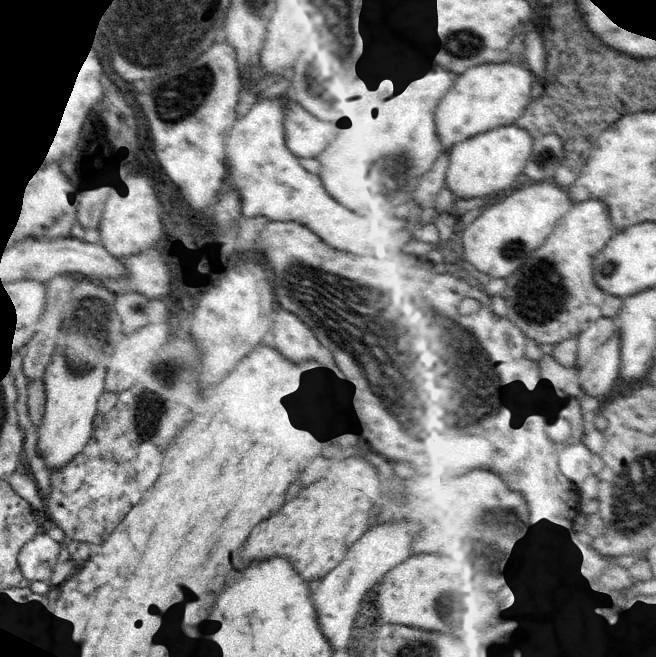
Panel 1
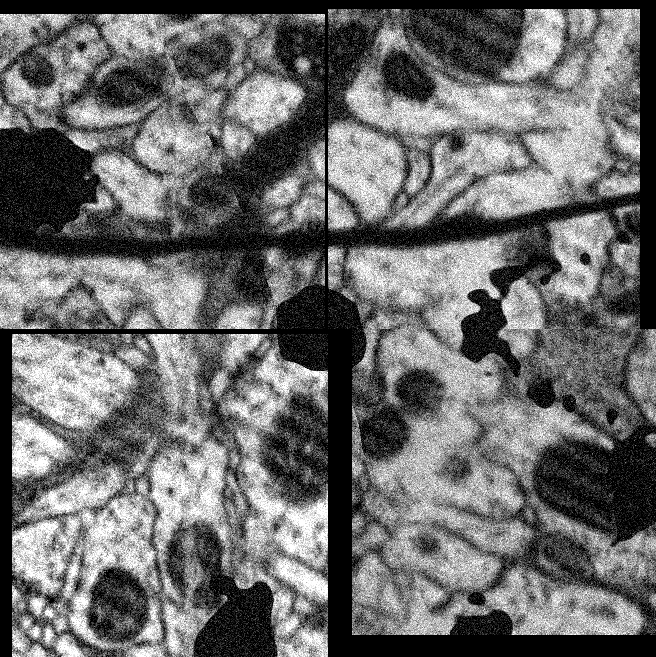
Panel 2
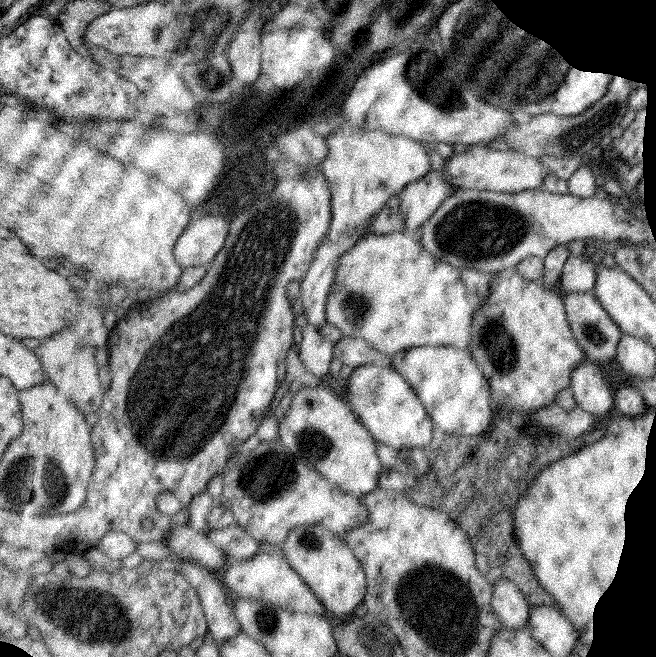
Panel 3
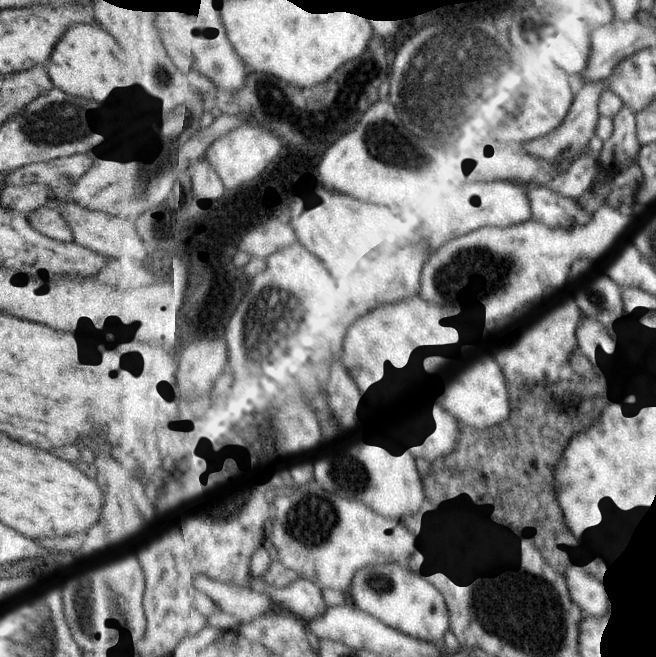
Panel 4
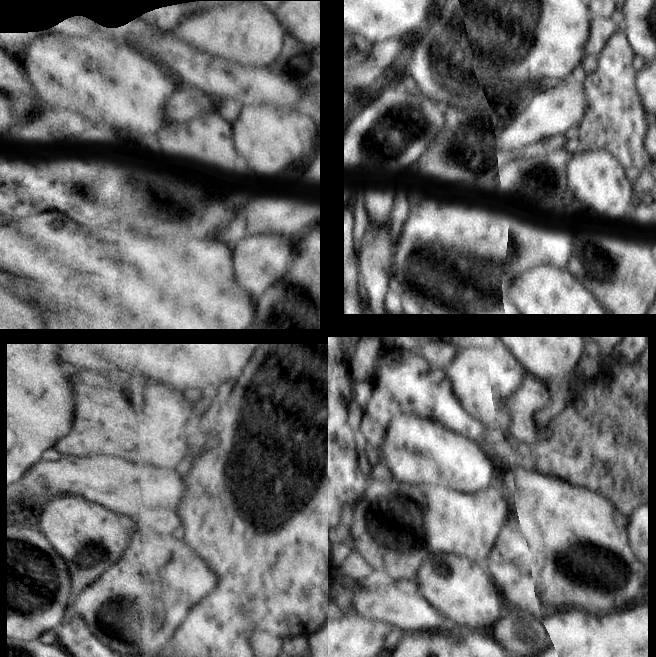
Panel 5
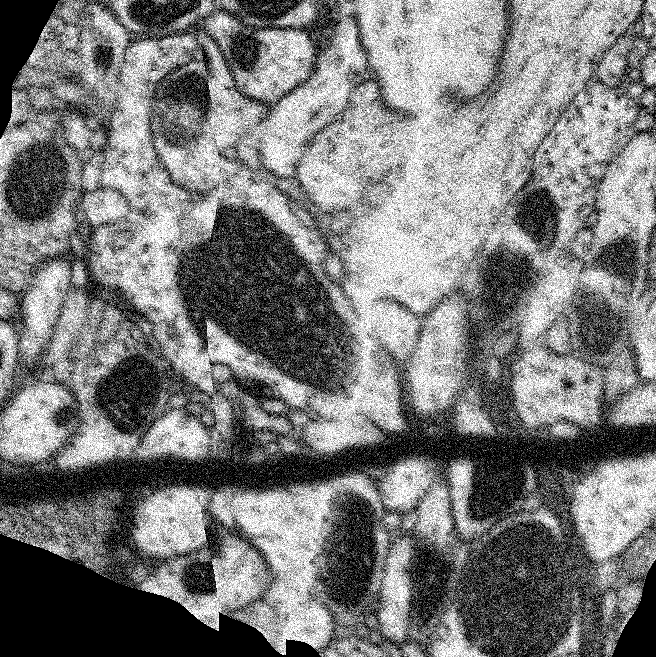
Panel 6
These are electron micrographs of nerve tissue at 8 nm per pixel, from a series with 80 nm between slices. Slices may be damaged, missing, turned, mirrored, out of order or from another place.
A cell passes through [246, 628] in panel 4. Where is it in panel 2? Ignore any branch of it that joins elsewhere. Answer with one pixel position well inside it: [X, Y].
[371, 585]

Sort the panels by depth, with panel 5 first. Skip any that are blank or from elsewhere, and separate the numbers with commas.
5, 6, 1, 3, 4, 2

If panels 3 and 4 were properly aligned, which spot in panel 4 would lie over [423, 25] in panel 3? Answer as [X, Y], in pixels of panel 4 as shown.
[374, 97]

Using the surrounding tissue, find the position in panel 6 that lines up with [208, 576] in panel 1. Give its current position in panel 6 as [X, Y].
[483, 55]

